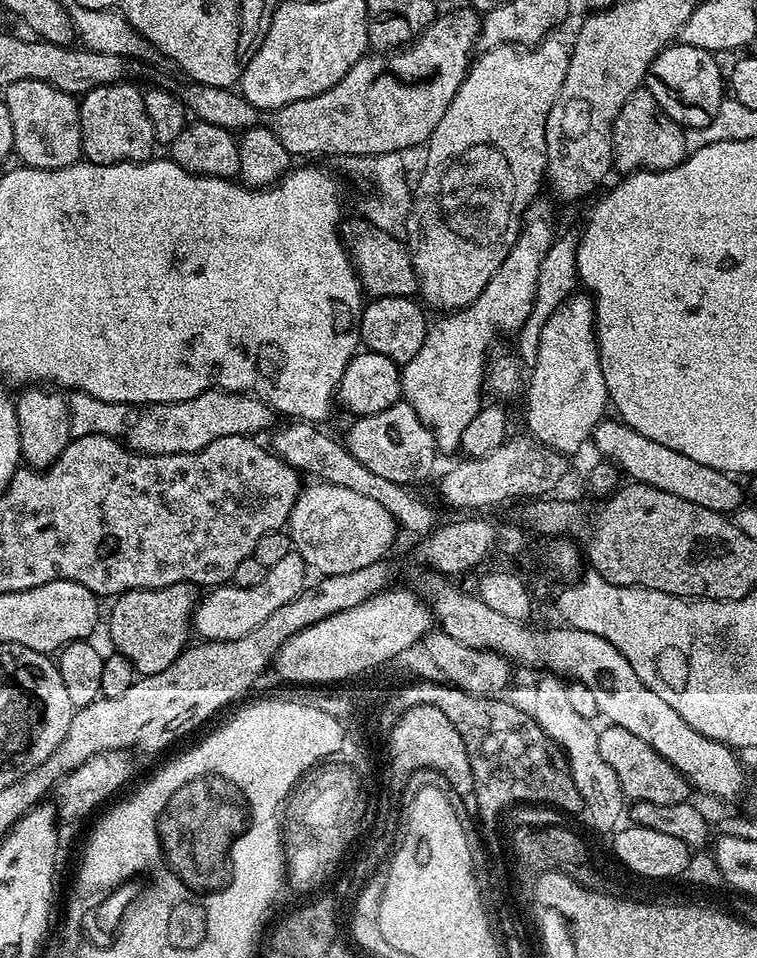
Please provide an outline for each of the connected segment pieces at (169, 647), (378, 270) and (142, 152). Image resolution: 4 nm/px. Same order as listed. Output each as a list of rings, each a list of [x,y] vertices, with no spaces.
[[[175,584],[174,586],[162,586],[161,588],[139,588],[133,592],[123,592],[121,596],[115,597],[114,603],[116,604],[112,608],[112,613],[108,616],[108,636],[112,639],[112,644],[119,655],[124,656],[129,662],[132,663],[133,669],[141,677],[148,676],[158,673],[160,670],[165,670],[175,659],[179,658],[180,653],[185,649],[186,645],[189,643],[188,632],[190,636],[190,629],[194,624],[194,609],[198,603],[198,592],[197,585],[194,584]]]
[[[365,218],[352,220],[343,225],[342,239],[347,247],[352,263],[356,265],[356,274],[369,297],[410,296],[418,292],[412,254],[399,239],[383,232],[378,226]]]
[[[129,82],[106,84],[84,93],[79,97],[80,105],[80,151],[89,164],[121,164],[127,160],[133,162],[147,160],[153,155],[152,144],[157,143],[150,118],[146,114],[144,92]]]

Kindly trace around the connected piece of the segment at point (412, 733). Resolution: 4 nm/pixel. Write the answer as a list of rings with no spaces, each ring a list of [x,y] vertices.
[[[420,705],[402,713],[396,724],[387,733],[388,760],[392,763],[392,772],[396,776],[412,776],[423,768],[444,776],[443,783],[450,789],[451,795],[461,805],[471,805],[474,800],[474,774],[470,770],[470,758],[462,734],[454,730],[454,725],[437,706]]]

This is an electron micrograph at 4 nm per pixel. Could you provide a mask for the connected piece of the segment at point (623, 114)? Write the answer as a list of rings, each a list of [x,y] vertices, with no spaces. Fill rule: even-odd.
[[[641,86],[632,91],[630,98],[618,110],[616,121],[612,124],[612,162],[620,174],[634,172],[661,172],[678,166],[684,161],[685,129],[671,120],[654,102],[654,94]]]

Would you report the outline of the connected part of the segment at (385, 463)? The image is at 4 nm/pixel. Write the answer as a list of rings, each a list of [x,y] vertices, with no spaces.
[[[406,403],[396,404],[393,408],[382,410],[378,414],[362,416],[351,421],[348,428],[346,447],[366,470],[386,478],[390,482],[416,486],[436,468],[436,438],[431,428],[426,427]]]

